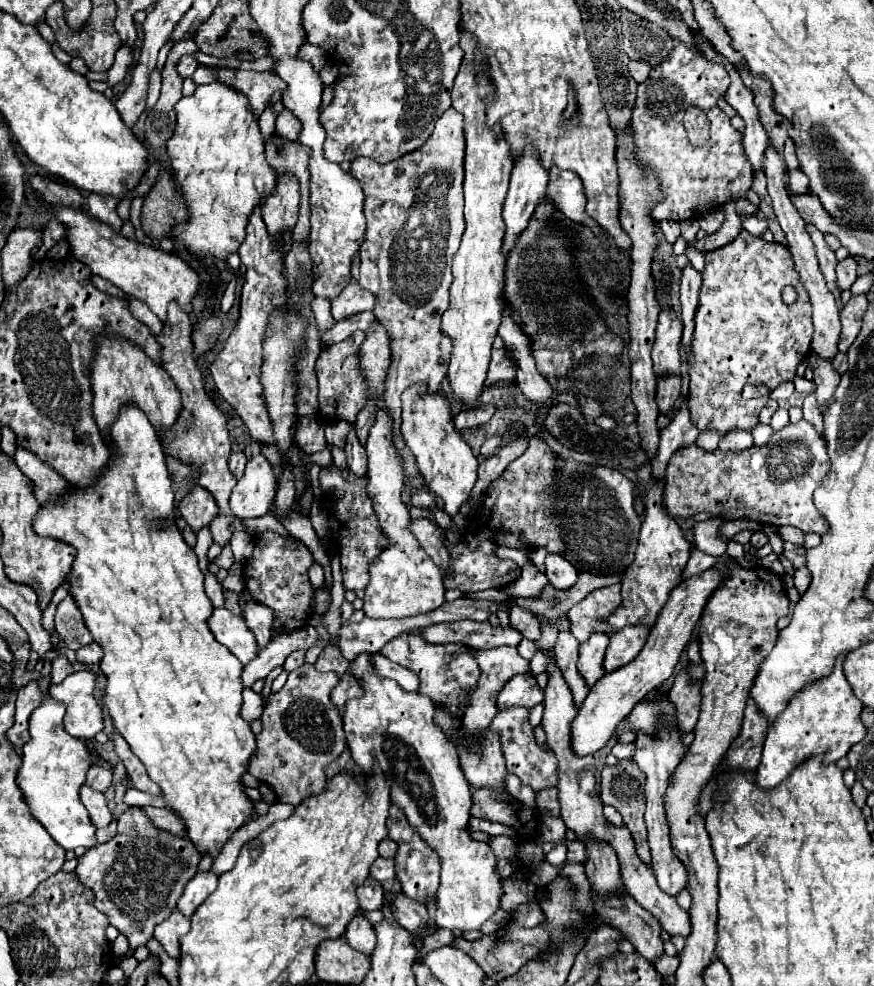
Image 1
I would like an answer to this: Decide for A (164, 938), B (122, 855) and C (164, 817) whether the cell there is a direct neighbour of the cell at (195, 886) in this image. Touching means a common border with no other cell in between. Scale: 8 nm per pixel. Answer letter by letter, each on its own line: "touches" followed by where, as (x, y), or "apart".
A: touches (182, 914)
B: touches (184, 888)
C: apart

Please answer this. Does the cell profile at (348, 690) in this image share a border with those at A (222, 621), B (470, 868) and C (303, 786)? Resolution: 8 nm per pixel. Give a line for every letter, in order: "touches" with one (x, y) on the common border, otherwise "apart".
A: apart
B: touches (360, 689)
C: touches (331, 700)

